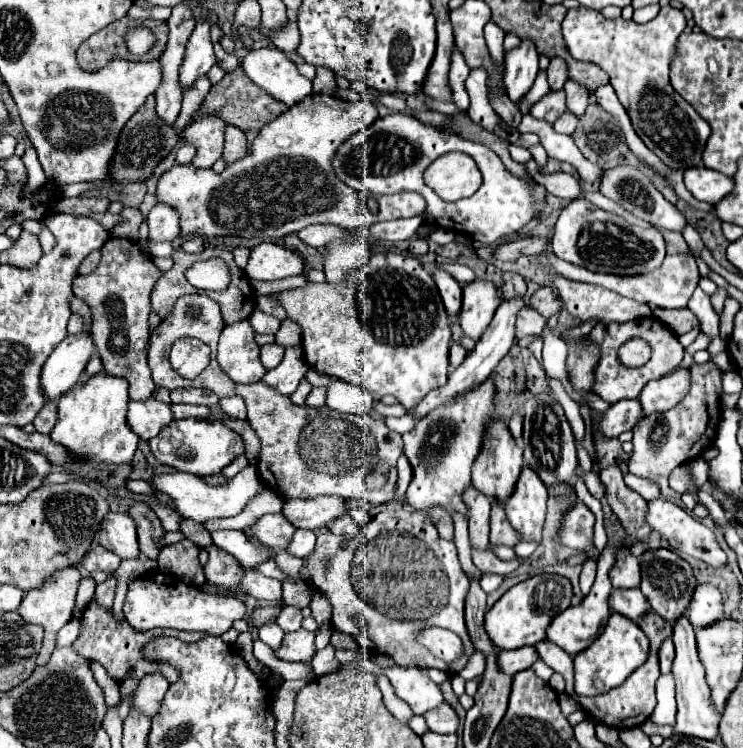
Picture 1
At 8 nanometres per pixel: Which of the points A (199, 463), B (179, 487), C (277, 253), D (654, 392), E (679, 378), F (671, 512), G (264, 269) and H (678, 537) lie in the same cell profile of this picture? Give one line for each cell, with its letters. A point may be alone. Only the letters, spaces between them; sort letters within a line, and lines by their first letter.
A
B
C G
D E
F H

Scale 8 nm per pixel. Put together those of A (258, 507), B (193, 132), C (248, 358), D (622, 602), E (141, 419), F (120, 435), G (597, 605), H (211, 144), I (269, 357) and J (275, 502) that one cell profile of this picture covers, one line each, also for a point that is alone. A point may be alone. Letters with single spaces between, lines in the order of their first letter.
A J
B H
C
D
E
F
G
I

